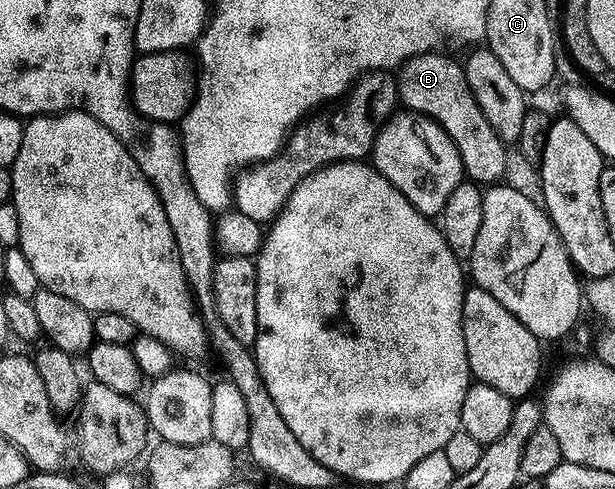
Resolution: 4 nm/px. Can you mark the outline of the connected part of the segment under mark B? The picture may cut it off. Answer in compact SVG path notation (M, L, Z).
M436 53L416 54L399 67L395 75L399 101L407 109L434 119L454 140L462 156L465 175L471 181L477 184L499 183L508 164L508 154L504 151L507 150L506 144L490 128L486 116L482 116L482 108L478 108L470 92L463 65L444 54Z

